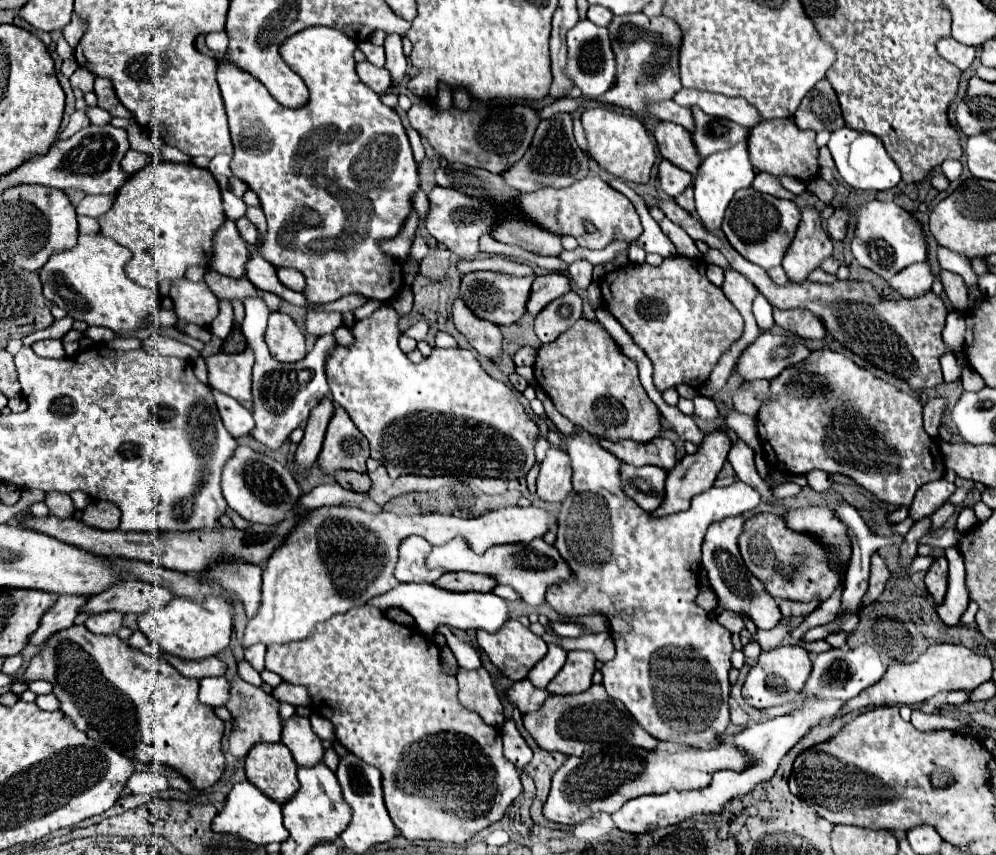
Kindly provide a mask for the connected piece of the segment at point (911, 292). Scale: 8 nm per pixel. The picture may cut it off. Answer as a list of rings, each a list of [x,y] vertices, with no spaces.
[[[921,262],[921,264],[913,264],[901,272],[897,272],[889,282],[889,286],[893,290],[897,290],[903,298],[913,298],[919,296],[927,290],[931,290],[933,284],[933,272],[929,268],[929,264]]]

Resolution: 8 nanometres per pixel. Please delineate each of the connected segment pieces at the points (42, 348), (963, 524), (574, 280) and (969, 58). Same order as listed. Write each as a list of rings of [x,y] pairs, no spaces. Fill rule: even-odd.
[[[39,340],[35,342],[33,346],[33,352],[37,356],[45,356],[45,358],[65,358],[65,352],[63,352],[63,340]]]
[[[963,508],[957,516],[957,530],[959,532],[967,532],[971,528],[977,526],[977,518],[975,518],[975,512],[971,508]]]
[[[577,260],[569,266],[569,280],[573,284],[575,290],[585,290],[591,282],[591,270],[593,270],[593,264],[587,262],[587,260]]]
[[[951,37],[939,39],[936,43],[936,48],[941,58],[945,58],[947,62],[951,62],[959,70],[967,70],[973,64],[975,56],[977,56],[977,52],[975,52],[973,46],[959,44],[957,40]]]

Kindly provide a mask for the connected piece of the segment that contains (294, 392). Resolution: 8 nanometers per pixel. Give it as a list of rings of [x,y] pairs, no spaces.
[[[247,298],[245,302],[245,320],[243,320],[243,336],[247,338],[247,344],[251,346],[255,354],[255,366],[253,366],[253,418],[255,428],[251,436],[259,442],[263,442],[267,448],[275,450],[279,448],[289,434],[309,418],[311,410],[329,394],[329,384],[325,376],[325,360],[337,348],[337,340],[333,334],[321,336],[315,344],[315,348],[299,362],[283,364],[273,360],[269,354],[269,348],[263,340],[265,328],[267,328],[267,316],[269,308],[261,298]]]

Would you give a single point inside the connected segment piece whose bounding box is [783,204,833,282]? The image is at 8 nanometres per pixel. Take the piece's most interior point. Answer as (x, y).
(811, 244)

